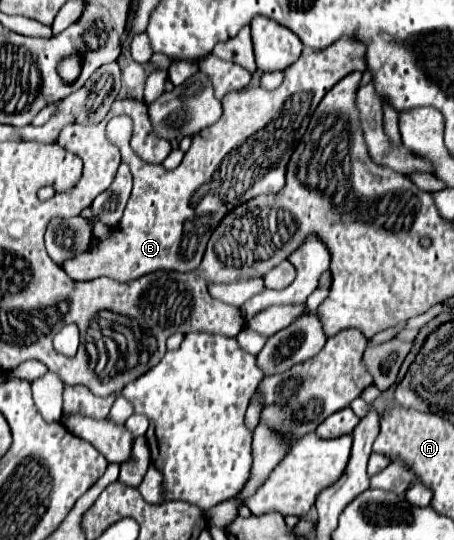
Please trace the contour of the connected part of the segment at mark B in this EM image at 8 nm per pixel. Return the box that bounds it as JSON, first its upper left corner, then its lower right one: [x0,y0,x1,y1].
[62,38,366,282]

